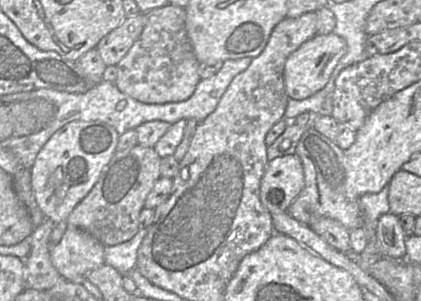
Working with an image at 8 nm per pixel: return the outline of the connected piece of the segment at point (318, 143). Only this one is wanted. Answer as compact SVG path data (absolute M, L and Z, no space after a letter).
M310 128L300 138L295 153L303 165L305 184L287 212L305 225L315 216L337 220L349 231L361 225L359 200L350 200L345 194L344 150L315 128Z

